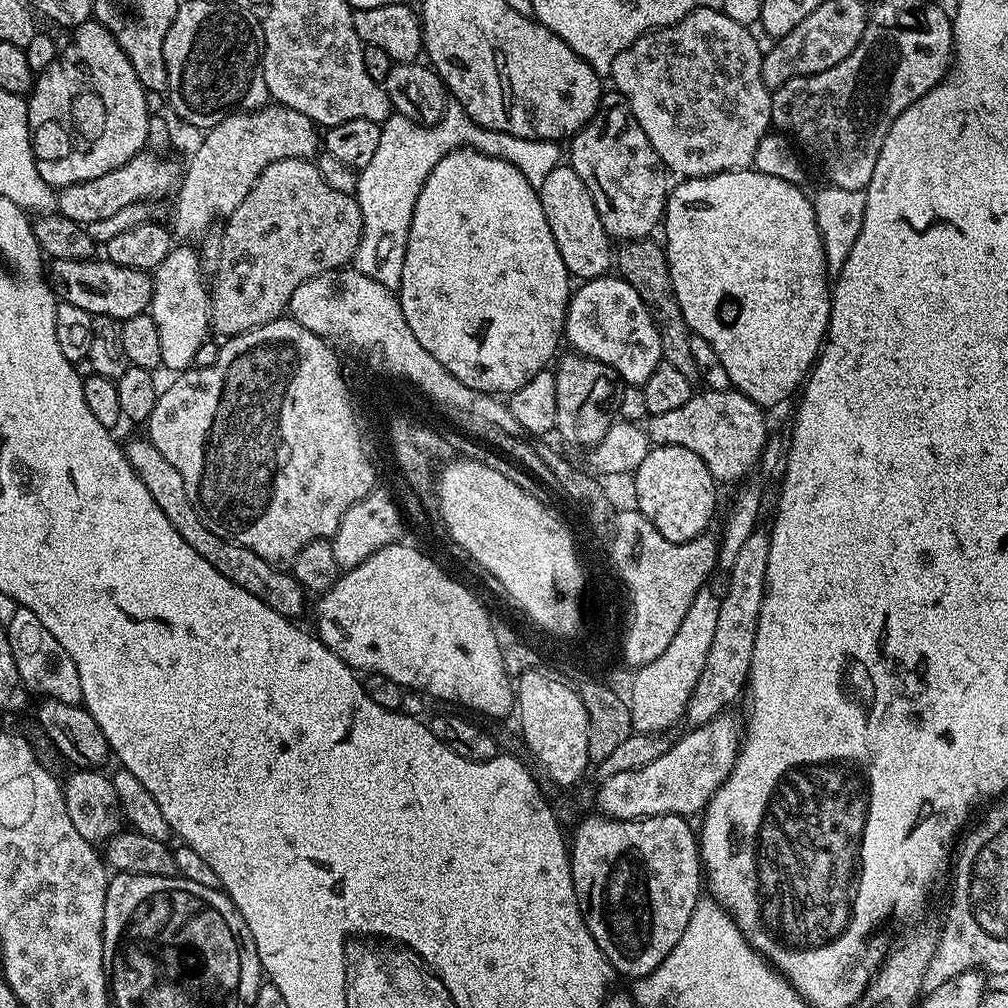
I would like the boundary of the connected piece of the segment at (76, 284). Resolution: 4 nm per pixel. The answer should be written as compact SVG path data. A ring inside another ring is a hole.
M106 258L52 260L50 283L58 290L63 303L79 306L91 316L109 316L121 322L147 312L148 303L152 301L152 276L149 273L118 266Z

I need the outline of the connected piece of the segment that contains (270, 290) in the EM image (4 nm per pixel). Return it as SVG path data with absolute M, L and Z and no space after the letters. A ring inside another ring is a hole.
M286 158L266 166L266 170L258 174L250 194L242 198L242 206L234 209L224 224L222 263L210 284L211 331L220 335L217 337L227 338L281 319L288 312L294 290L298 290L302 282L353 263L361 234L362 210L355 195L331 188L311 159Z

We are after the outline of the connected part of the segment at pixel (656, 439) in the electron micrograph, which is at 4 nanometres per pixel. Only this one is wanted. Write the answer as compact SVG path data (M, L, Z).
M735 390L727 392L697 391L678 410L669 410L647 421L648 439L653 445L669 444L682 446L698 454L710 470L710 474L721 485L740 480L760 460L764 443L768 440L768 420L761 408L746 394Z

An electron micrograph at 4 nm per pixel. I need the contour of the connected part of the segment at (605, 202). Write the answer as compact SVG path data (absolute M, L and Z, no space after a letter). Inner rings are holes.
M615 90L605 91L590 122L571 137L571 144L570 167L576 171L578 178L582 178L582 182L586 182L586 190L590 190L594 206L598 206L598 218L602 218L602 226L609 238L616 242L649 239L652 231L661 227L664 210L668 207L670 173L662 158L658 158L658 150L650 146L650 138L646 138L642 126L638 126L638 118L634 118L634 110L630 110L627 98Z

